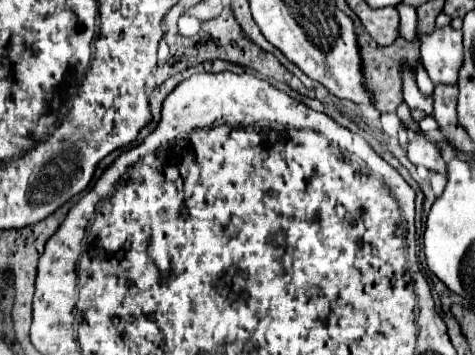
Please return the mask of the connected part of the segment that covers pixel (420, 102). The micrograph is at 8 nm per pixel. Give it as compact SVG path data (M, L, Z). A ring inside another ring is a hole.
M402 62L402 78L404 78L404 102L414 108L414 110L422 110L426 114L432 112L432 98L426 98L420 94L416 82L414 82L414 74L406 62Z

